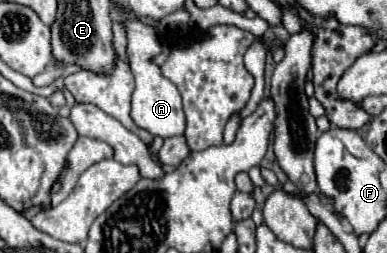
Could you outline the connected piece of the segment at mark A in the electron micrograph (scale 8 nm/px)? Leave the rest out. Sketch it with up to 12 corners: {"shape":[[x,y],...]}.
{"shape":[[124,22],[136,78],[132,120],[160,138],[182,136],[178,88],[150,62],[162,34]]}

